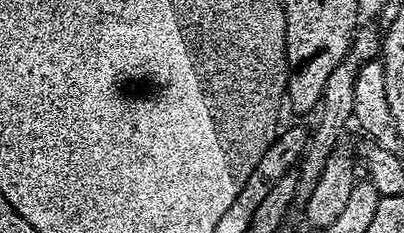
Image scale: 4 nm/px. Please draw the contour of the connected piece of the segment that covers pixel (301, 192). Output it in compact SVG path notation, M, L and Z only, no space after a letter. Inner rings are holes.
M359 26L351 41L348 53L343 57L341 63L334 67L333 74L327 80L326 91L323 92L323 99L318 106L318 123L316 129L309 134L308 145L300 159L296 173L296 183L292 209L305 212L308 208L310 196L314 195L314 190L322 177L322 170L326 167L326 161L332 157L337 150L337 145L347 123L353 120L354 109L354 87L358 73L363 65L375 60L382 51L382 35L372 27Z

